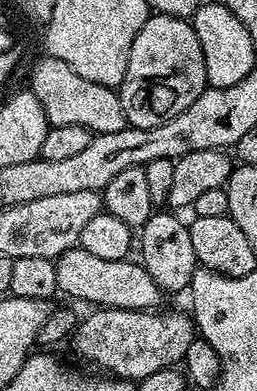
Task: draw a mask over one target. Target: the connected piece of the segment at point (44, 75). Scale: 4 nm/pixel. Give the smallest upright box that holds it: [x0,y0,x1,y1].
[29,56,127,135]

